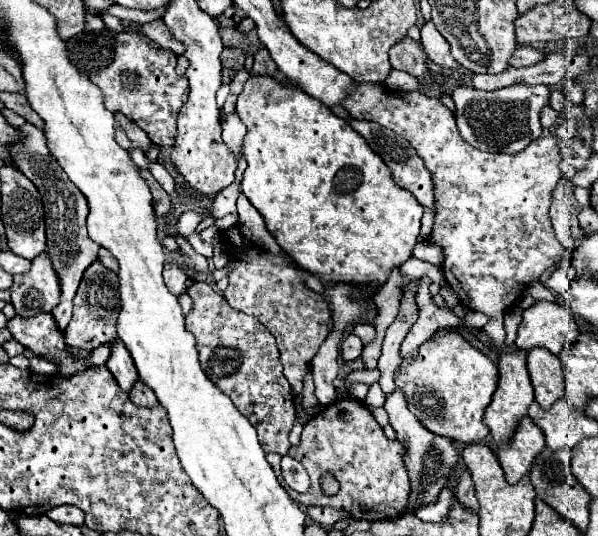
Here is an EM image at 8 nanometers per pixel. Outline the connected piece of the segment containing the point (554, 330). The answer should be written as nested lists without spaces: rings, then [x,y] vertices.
[[[541,300],[523,310],[515,346],[521,350],[543,346],[551,354],[559,356],[561,348],[571,344],[577,336],[577,322],[569,307]]]

